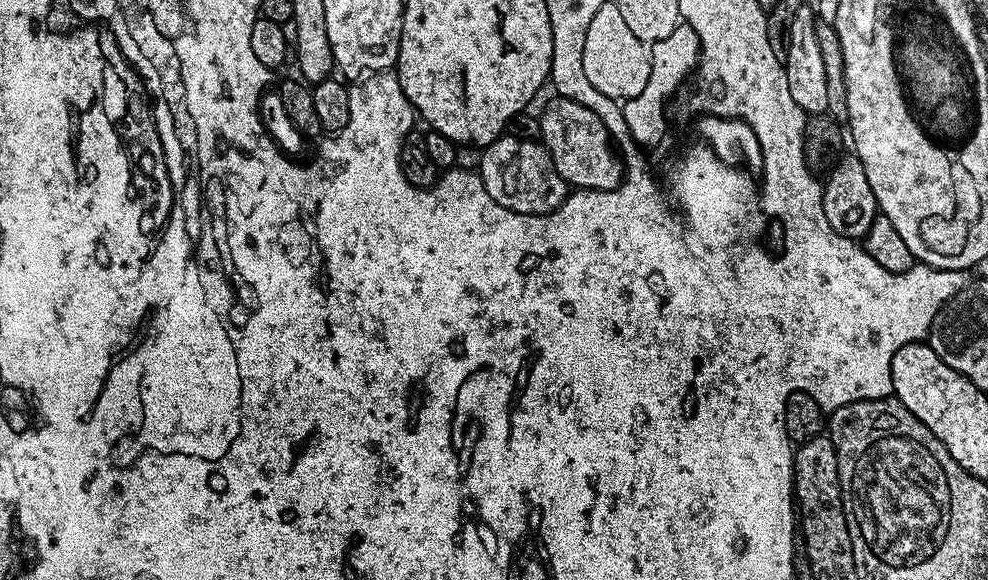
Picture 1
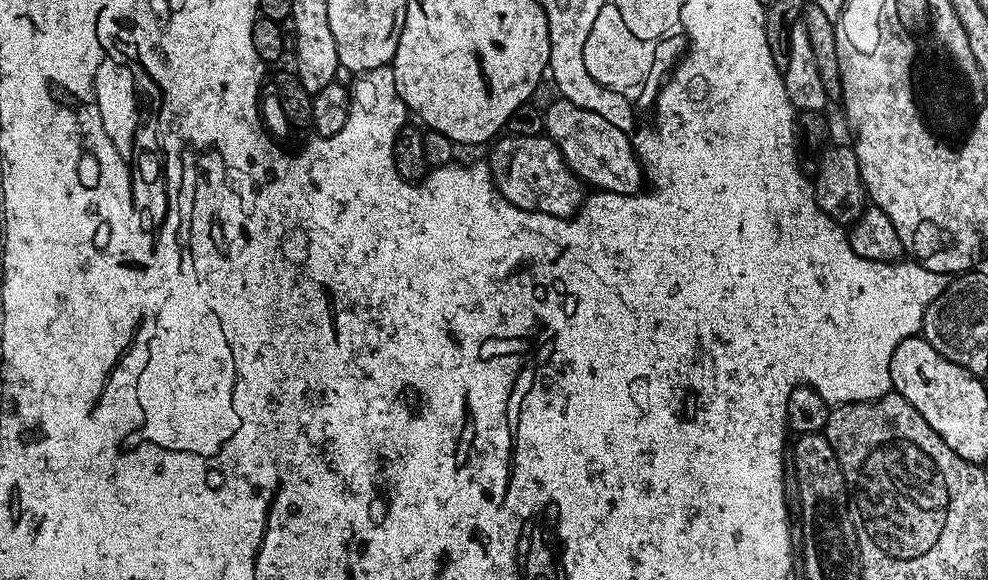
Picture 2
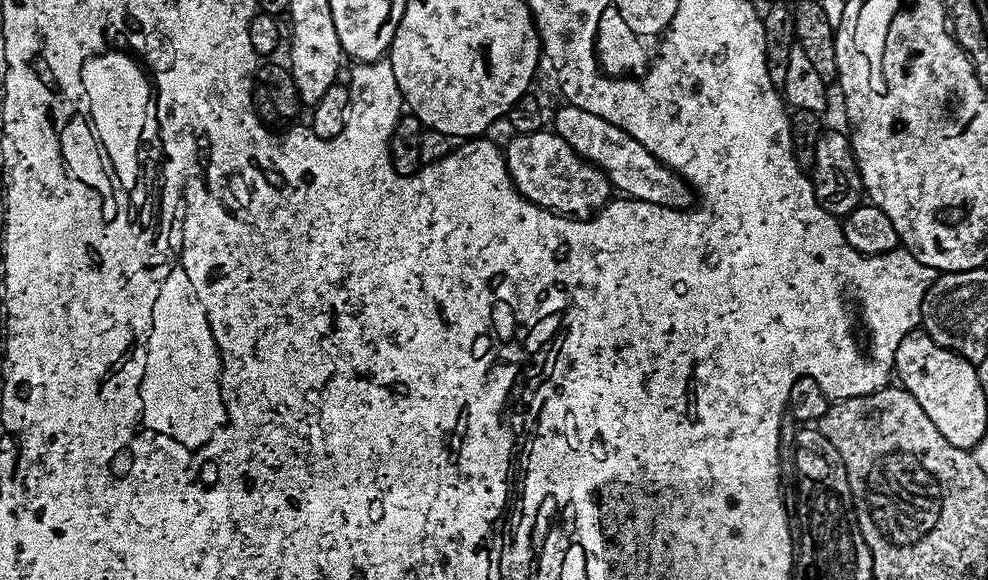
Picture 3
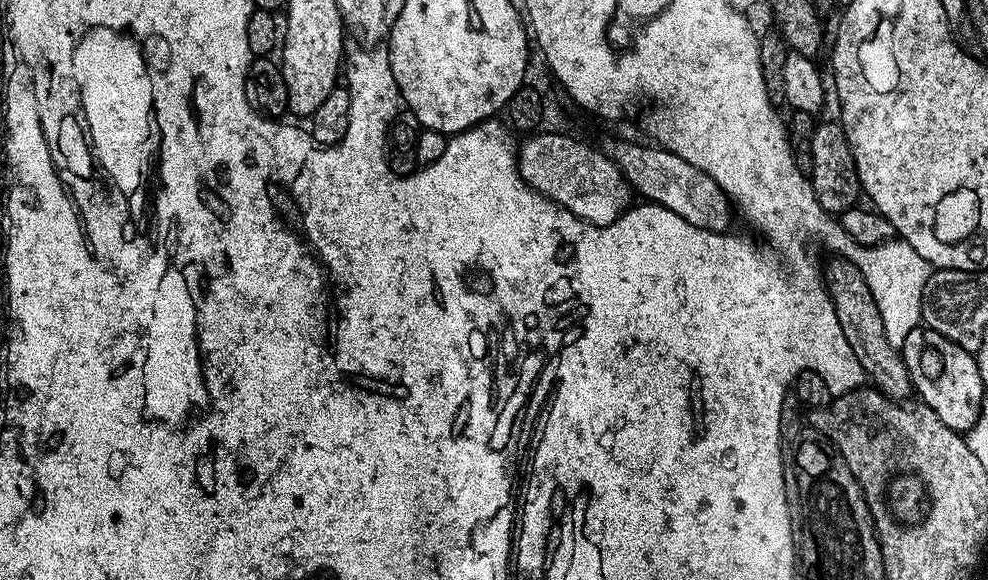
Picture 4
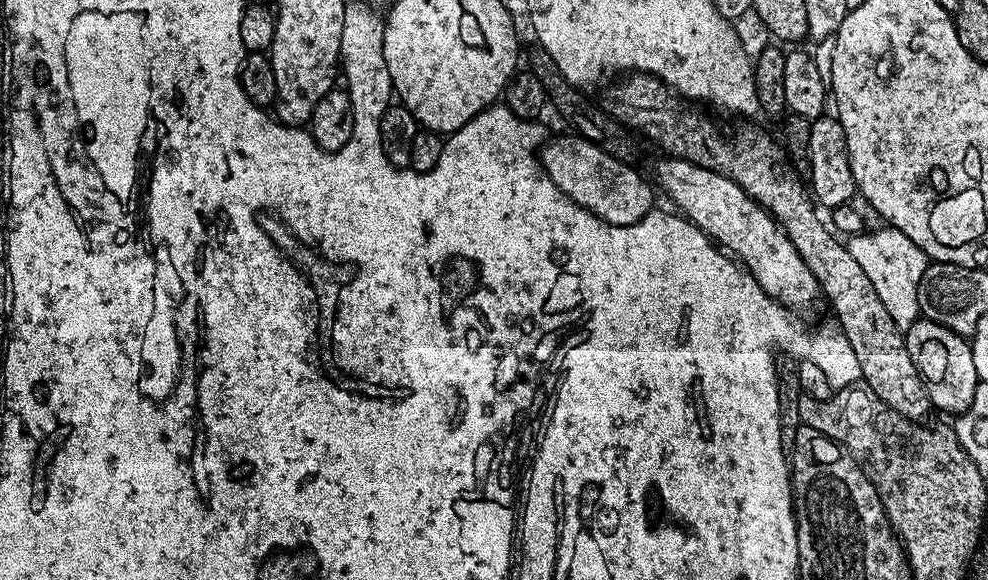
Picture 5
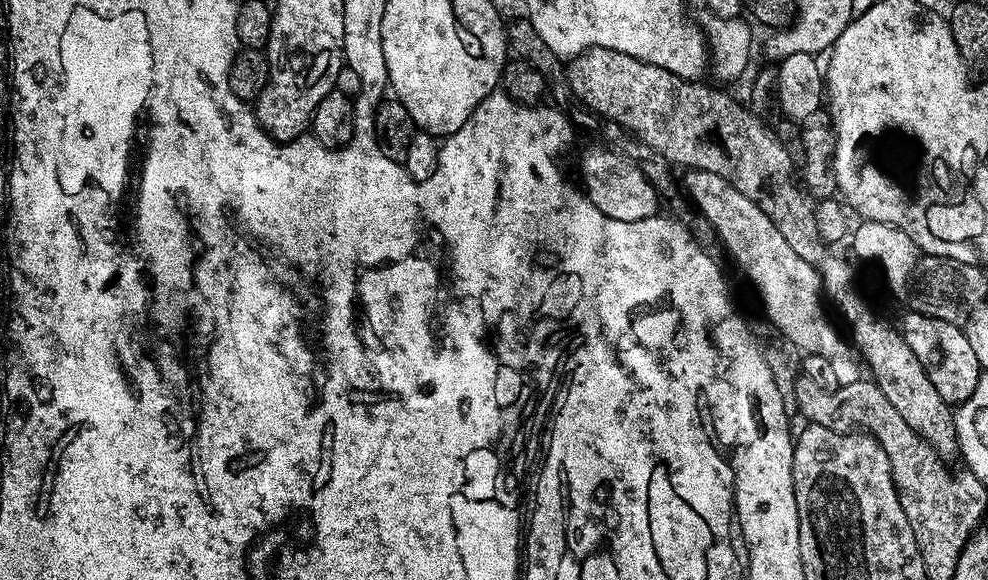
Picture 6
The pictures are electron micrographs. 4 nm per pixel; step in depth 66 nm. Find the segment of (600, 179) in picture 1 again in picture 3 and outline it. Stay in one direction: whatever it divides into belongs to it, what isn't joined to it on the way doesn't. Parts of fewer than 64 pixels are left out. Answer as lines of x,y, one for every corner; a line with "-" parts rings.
565,103
563,107
556,112
555,132
574,149
577,156
589,160
595,168
601,168
608,176
609,185
615,191
616,188
620,191
617,193
634,200
659,204
662,208
682,208
687,210
693,207
694,189
673,168
666,167
661,160
654,158
654,154
650,154
650,150
646,150
646,146
642,146
642,142
638,142
630,134
626,134
626,130
622,130
619,124
606,122
606,118
598,118
598,114
588,112
585,108
579,108
570,103

